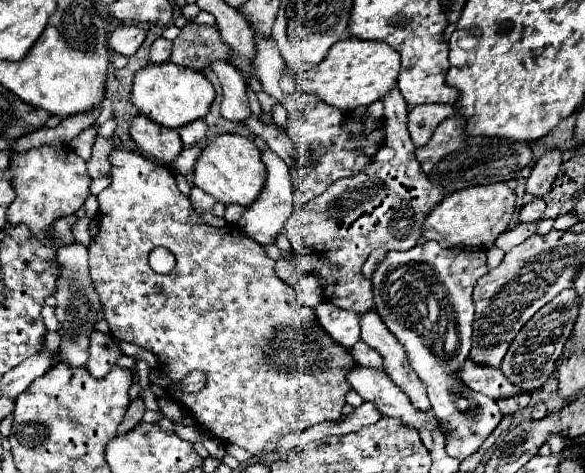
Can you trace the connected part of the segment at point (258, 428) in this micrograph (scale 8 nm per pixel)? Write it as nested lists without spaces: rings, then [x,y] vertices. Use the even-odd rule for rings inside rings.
[[[113,150],[111,152],[111,186],[107,190],[103,190],[99,196],[99,232],[97,236],[91,240],[89,246],[89,272],[91,278],[95,282],[95,288],[99,292],[101,304],[103,304],[103,314],[105,320],[109,322],[111,334],[121,340],[121,342],[133,342],[139,346],[149,348],[153,354],[157,354],[159,358],[159,368],[165,372],[165,376],[171,380],[171,386],[167,388],[167,398],[171,398],[173,402],[177,402],[183,410],[189,412],[189,416],[195,420],[195,424],[205,430],[211,432],[215,438],[219,438],[225,446],[241,446],[251,454],[259,454],[263,450],[267,450],[267,446],[275,444],[281,436],[291,434],[291,432],[299,432],[305,430],[313,424],[325,422],[325,420],[339,420],[341,418],[341,408],[345,404],[345,394],[351,390],[349,382],[347,382],[347,374],[357,366],[351,352],[337,344],[325,330],[323,326],[317,322],[315,310],[301,306],[295,298],[295,288],[285,284],[277,274],[275,274],[275,260],[271,260],[265,254],[265,248],[255,242],[253,238],[249,238],[247,234],[243,234],[239,230],[239,226],[235,224],[225,224],[223,228],[213,228],[207,226],[199,214],[195,214],[195,210],[191,208],[191,202],[185,194],[179,192],[177,184],[175,184],[175,174],[169,172],[167,166],[163,164],[155,164],[149,158],[143,158],[135,152],[127,152],[127,150]],[[155,246],[163,246],[167,250],[171,250],[177,258],[177,264],[173,268],[171,274],[155,274],[149,268],[147,256]],[[193,370],[201,370],[207,376],[205,386],[197,392],[197,394],[187,394],[181,388],[181,380],[193,372]]]

